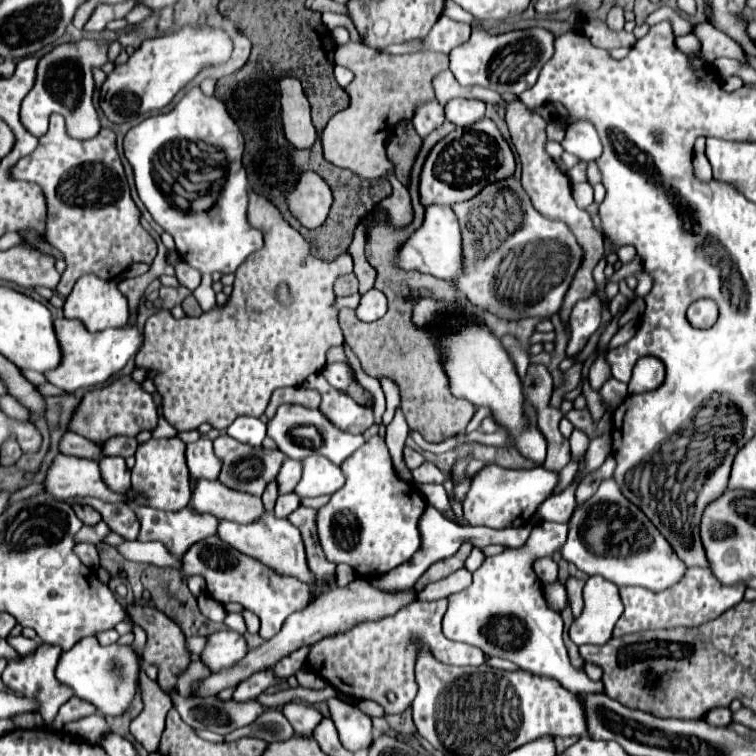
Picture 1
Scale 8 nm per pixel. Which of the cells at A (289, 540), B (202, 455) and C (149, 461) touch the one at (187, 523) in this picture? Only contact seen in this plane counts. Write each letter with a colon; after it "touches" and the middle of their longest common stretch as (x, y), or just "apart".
A: touches (217, 526)
B: apart
C: touches (164, 509)

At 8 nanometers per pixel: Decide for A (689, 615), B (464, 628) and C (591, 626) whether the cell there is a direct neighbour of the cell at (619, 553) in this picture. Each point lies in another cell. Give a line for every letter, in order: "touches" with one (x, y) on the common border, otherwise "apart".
A: touches (651, 589)
B: touches (566, 537)
C: touches (605, 578)

